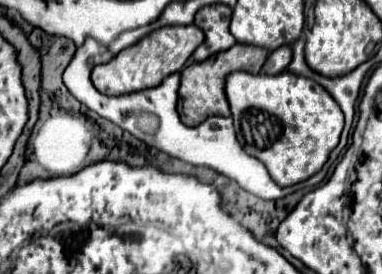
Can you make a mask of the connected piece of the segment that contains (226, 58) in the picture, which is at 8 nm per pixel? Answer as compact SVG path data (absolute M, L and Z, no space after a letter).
M236 43L234 47L216 53L214 57L202 61L202 63L192 63L190 67L186 67L182 71L182 81L180 81L180 91L178 91L178 113L184 125L194 127L198 123L202 123L206 117L212 115L230 115L228 109L228 101L224 97L224 79L228 73L232 71L248 71L248 73L260 73L264 61L268 57L268 51L262 47L254 47L254 45L242 45Z

